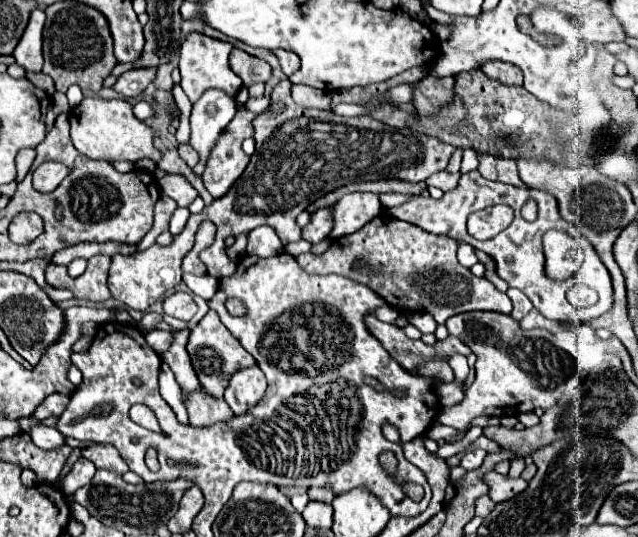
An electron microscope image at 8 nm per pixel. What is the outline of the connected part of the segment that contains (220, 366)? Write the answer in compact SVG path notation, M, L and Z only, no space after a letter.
M208 311L204 315L204 319L190 331L190 339L186 345L186 351L192 359L192 367L198 375L200 385L204 387L204 391L208 391L208 395L222 399L224 397L224 389L228 387L228 379L244 369L244 367L254 367L256 361L252 355L248 355L248 351L240 345L238 339L232 337L232 333L220 323L220 317L214 311Z

